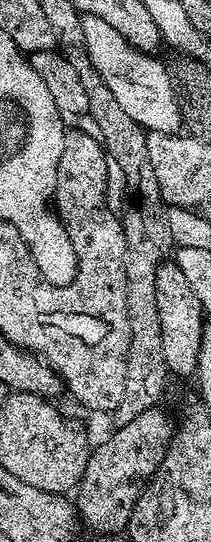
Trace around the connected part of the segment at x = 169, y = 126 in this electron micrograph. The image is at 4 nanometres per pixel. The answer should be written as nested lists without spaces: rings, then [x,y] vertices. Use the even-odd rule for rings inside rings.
[[[139,50],[129,53],[129,65],[121,69],[121,73],[113,73],[117,81],[109,81],[107,87],[111,89],[111,95],[135,119],[135,123],[146,131],[159,131],[160,133],[182,132],[181,123],[181,103],[178,90],[173,90],[175,86],[171,73],[165,70],[165,65],[161,61],[156,61],[156,56],[148,53],[143,57],[137,57]]]

